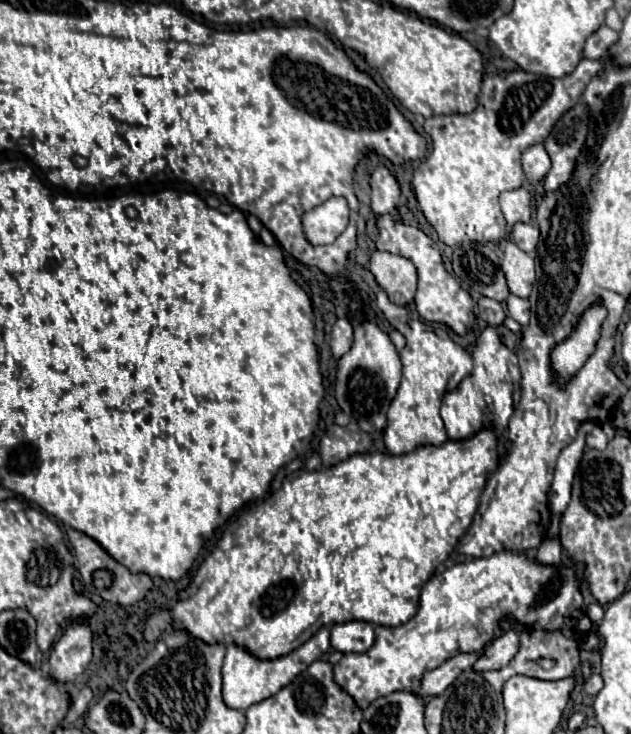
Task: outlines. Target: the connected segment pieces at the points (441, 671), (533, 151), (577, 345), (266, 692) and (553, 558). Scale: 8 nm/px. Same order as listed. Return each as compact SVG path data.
M460 652L460 654L452 656L452 658L448 658L448 660L442 662L436 670L426 672L426 676L422 678L420 694L422 694L422 696L442 694L442 692L456 680L456 676L458 676L464 668L470 668L480 656L482 656L482 652Z
M534 144L522 154L522 168L526 172L526 178L534 184L546 176L550 170L550 156L542 144Z
M594 304L582 314L574 332L562 344L558 344L558 348L554 348L550 358L558 382L564 384L566 380L570 380L570 376L574 376L578 368L586 362L586 358L594 352L604 318L606 310L600 304Z
M320 628L306 644L296 648L294 652L278 658L278 660L258 660L240 646L226 646L226 658L222 666L222 676L224 676L224 686L222 686L222 696L228 708L234 710L248 710L252 704L258 704L270 696L274 696L278 690L288 686L300 672L304 672L312 662L320 660L324 652L330 650L330 630Z
M544 540L536 552L536 562L542 566L562 566L562 548L558 540Z

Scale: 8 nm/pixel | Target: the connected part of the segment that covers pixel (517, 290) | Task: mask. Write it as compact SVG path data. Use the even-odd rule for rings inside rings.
M506 242L504 246L504 258L502 258L502 270L508 280L508 288L514 296L528 298L536 280L536 268L534 258L530 258L526 252L522 252L514 242Z

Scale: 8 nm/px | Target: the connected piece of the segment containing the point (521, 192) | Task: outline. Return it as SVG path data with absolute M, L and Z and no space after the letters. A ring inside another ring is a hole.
M524 188L502 192L500 206L508 226L514 226L516 222L530 222L532 218L532 198L530 198L530 192Z

